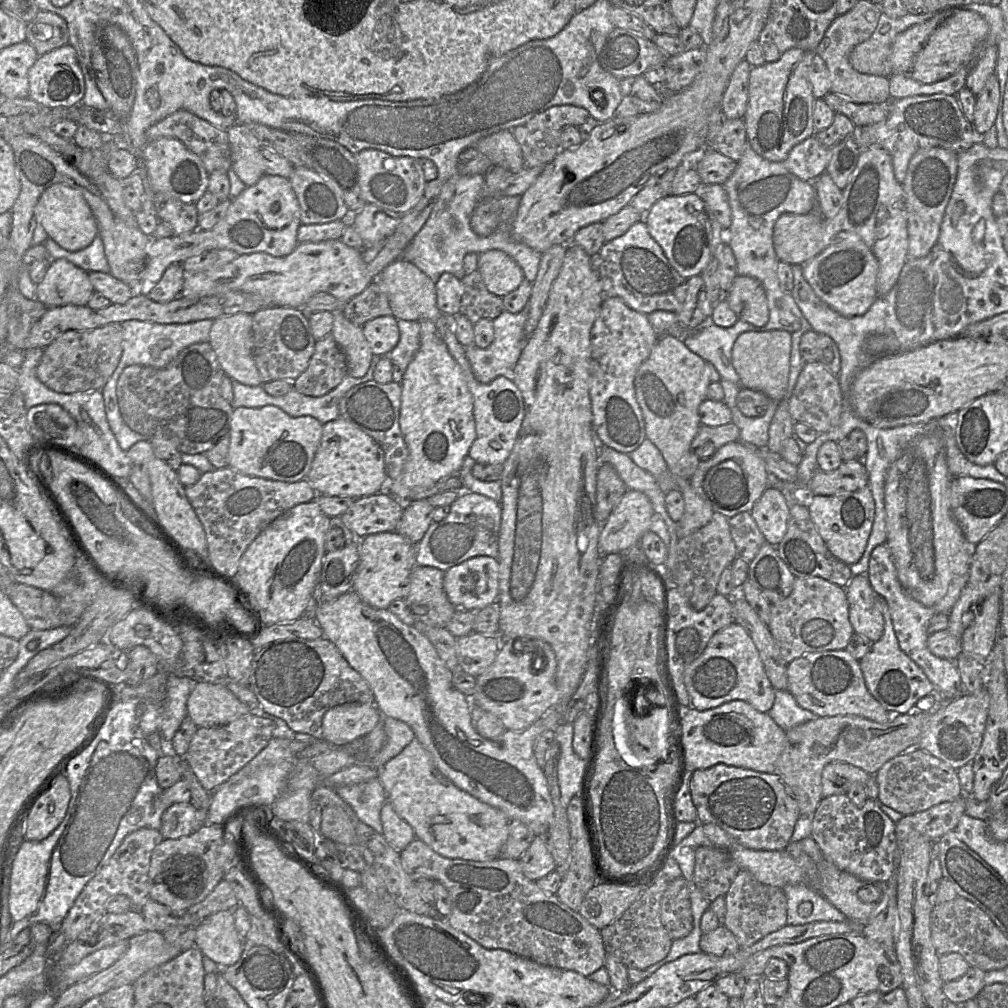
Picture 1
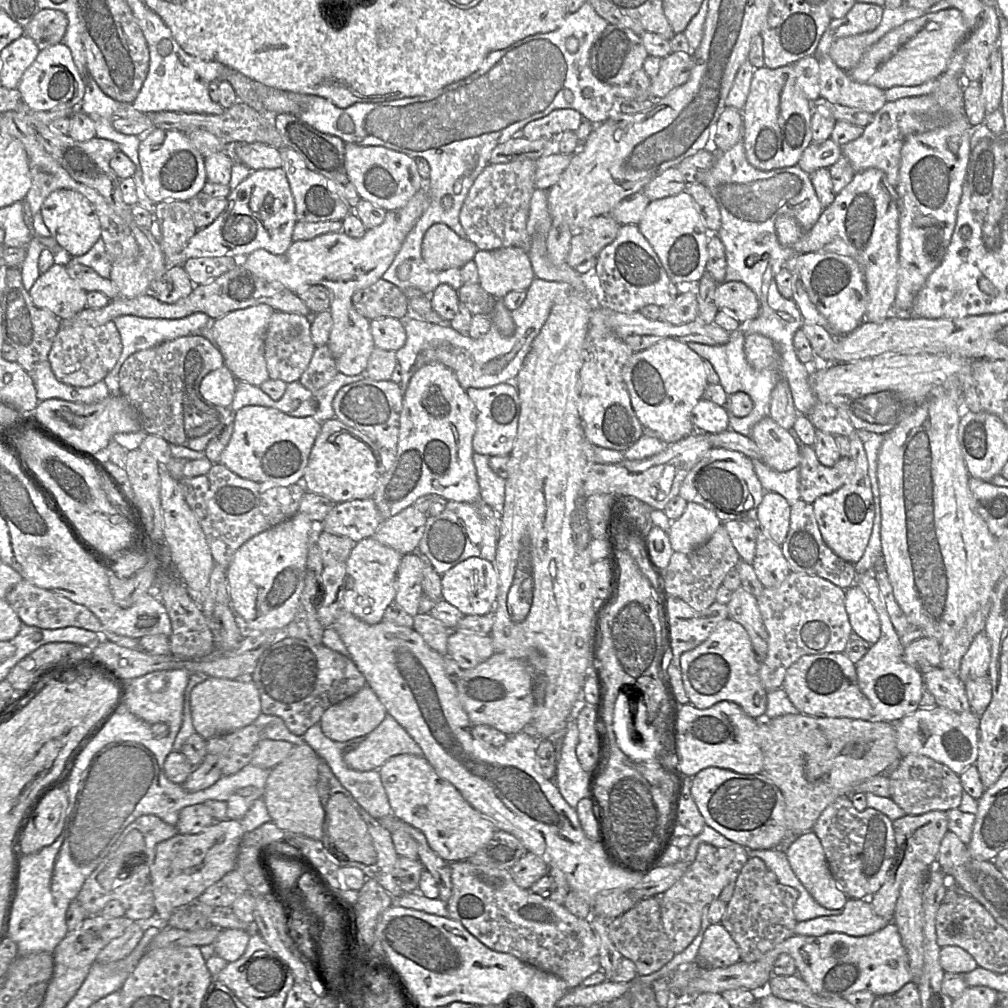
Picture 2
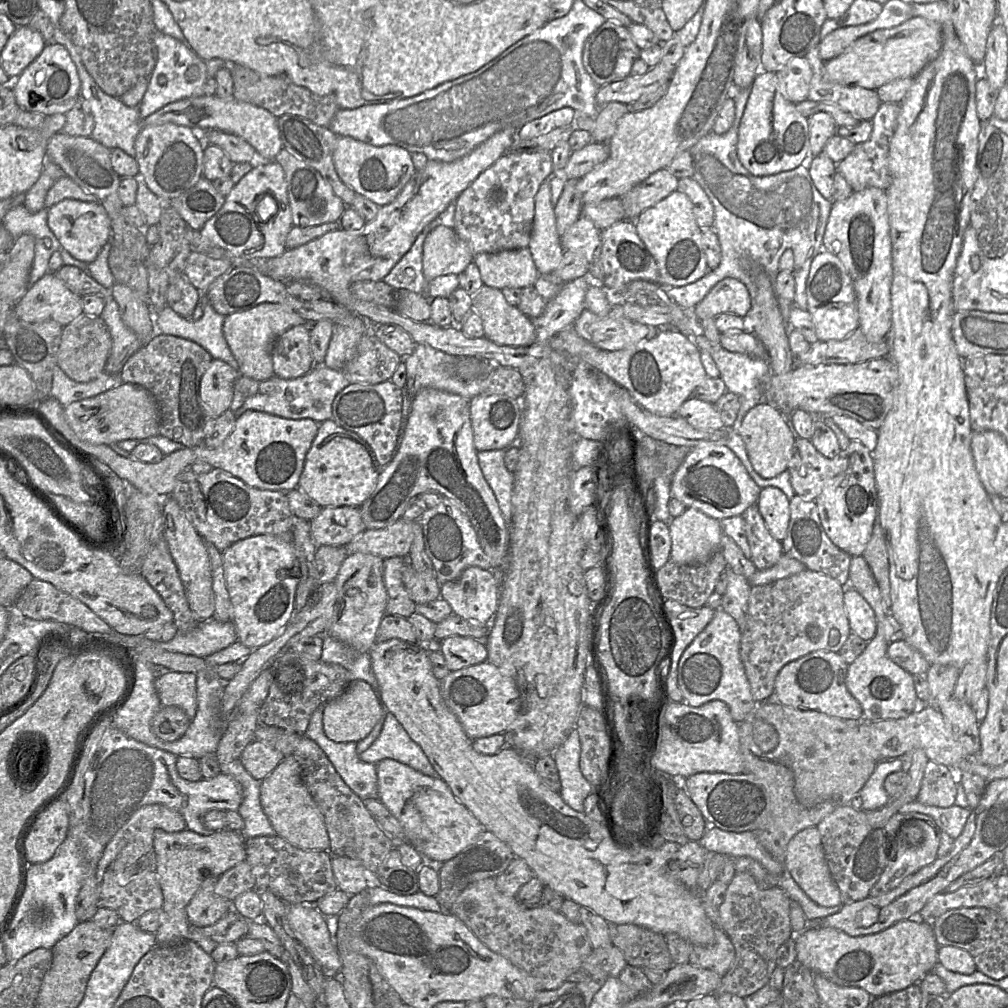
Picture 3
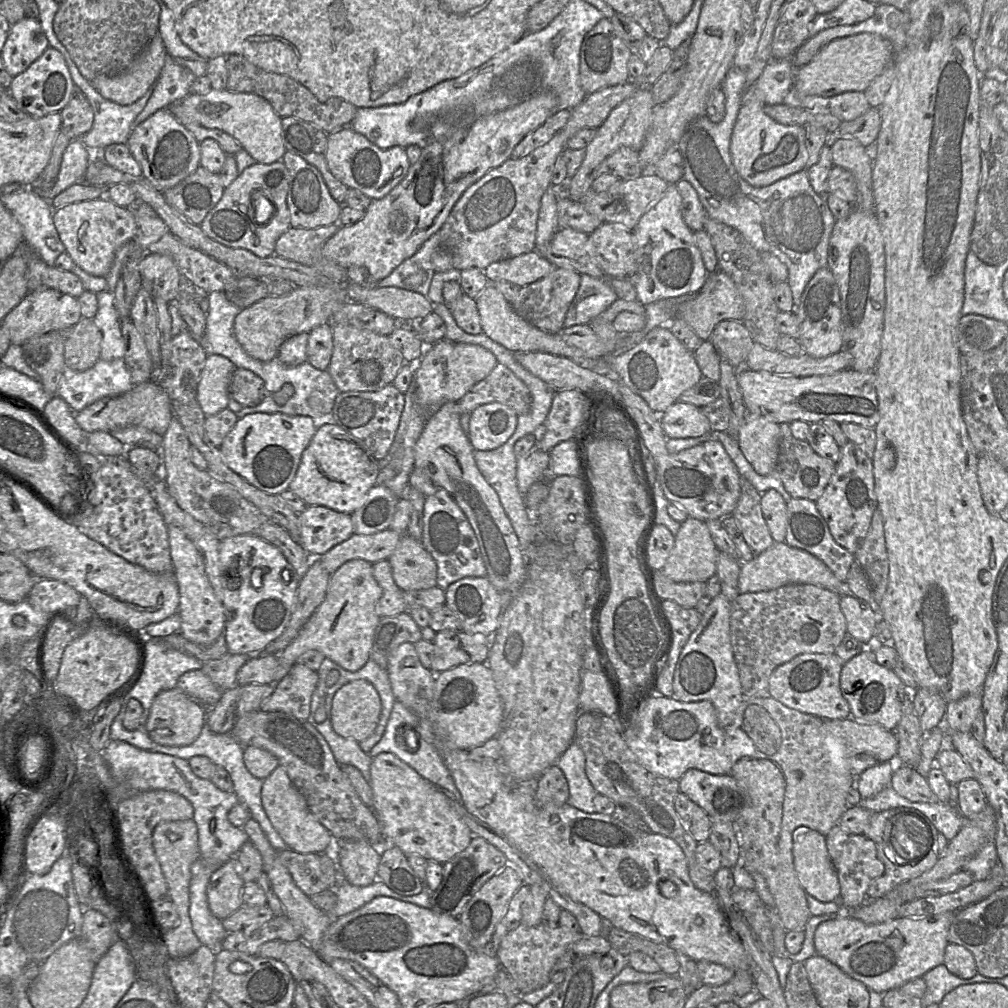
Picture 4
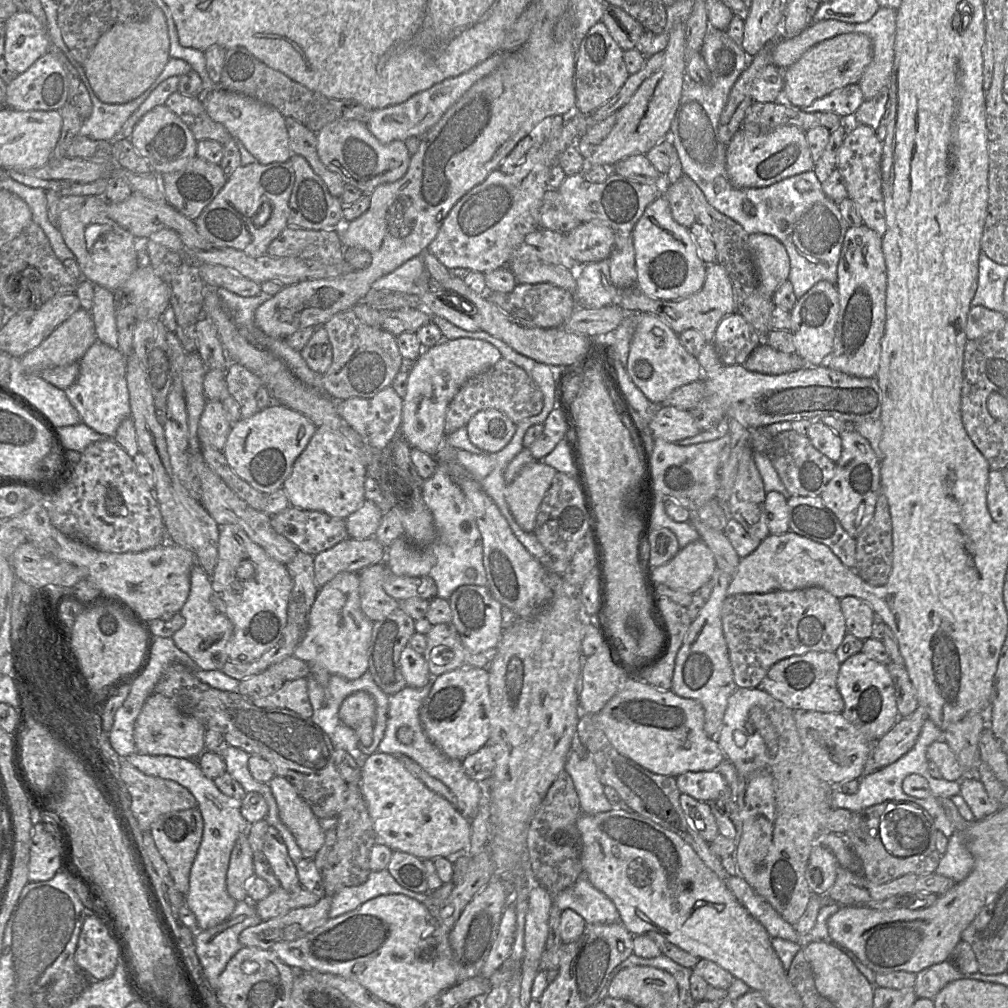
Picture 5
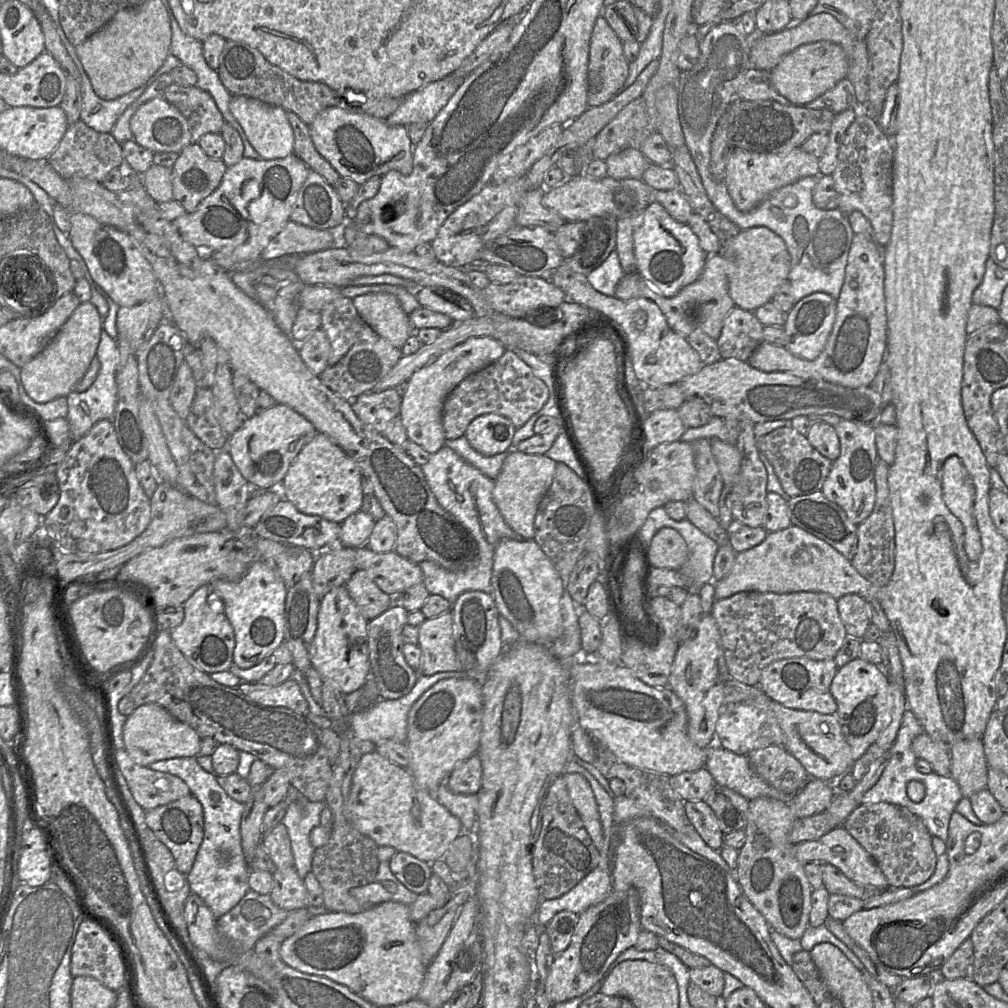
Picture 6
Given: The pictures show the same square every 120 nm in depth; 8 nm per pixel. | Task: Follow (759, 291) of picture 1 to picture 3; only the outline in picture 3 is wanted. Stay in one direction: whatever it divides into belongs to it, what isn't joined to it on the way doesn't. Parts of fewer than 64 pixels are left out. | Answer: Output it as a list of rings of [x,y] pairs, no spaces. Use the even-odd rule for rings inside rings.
[[[727,277],[719,281],[691,311],[701,321],[721,314],[733,314],[744,319],[751,309],[751,298],[745,285]]]

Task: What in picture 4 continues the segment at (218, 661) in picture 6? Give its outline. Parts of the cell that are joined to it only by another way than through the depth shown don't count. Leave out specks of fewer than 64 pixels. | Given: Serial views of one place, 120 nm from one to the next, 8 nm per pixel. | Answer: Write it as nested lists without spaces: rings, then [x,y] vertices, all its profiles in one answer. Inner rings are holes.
[[[167,525],[167,532],[173,571],[179,590],[177,611],[181,618],[179,632],[195,644],[210,645],[224,632],[226,611],[214,593],[205,572],[203,557],[196,546],[177,526]]]

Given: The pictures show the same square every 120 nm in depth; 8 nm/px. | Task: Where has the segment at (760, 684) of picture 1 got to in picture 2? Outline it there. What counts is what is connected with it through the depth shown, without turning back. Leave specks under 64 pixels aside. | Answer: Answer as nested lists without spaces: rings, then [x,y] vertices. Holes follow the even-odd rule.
[[[730,618],[721,621],[704,642],[681,655],[680,667],[689,704],[698,709],[707,709],[718,702],[731,701],[748,716],[764,718],[768,691],[760,680],[760,660],[740,623]]]

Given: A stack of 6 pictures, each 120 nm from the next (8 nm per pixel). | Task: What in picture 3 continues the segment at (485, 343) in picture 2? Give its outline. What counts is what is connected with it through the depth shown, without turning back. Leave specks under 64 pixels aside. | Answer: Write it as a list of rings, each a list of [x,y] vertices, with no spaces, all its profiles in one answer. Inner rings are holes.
[[[579,277],[561,287],[543,313],[531,319],[536,332],[535,343],[548,343],[552,336],[574,324],[585,309],[585,295],[590,285],[589,278]],[[416,344],[413,353],[402,361],[406,365],[406,382],[402,390],[402,418],[399,435],[397,439],[397,449],[401,443],[403,432],[407,424],[413,399],[417,393],[424,388],[434,388],[441,391],[460,395],[466,399],[472,399],[479,395],[480,380],[463,380],[455,374],[455,365],[458,357],[447,354],[432,348],[427,344]]]

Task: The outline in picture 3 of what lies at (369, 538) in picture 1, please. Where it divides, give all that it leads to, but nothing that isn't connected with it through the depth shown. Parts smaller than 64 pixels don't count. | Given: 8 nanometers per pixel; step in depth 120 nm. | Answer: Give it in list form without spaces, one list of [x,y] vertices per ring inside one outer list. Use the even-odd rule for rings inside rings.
[[[367,553],[349,554],[333,581],[337,599],[324,635],[329,635],[360,653],[368,653],[376,643],[376,633],[386,614],[387,591],[383,579],[384,559]]]

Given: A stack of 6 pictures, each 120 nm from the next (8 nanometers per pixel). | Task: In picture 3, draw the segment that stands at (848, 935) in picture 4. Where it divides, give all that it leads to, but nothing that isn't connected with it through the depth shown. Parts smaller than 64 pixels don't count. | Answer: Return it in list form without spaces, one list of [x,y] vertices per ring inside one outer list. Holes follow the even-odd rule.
[[[918,918],[902,920],[876,934],[858,937],[821,926],[794,935],[797,960],[814,974],[821,974],[839,986],[862,988],[873,998],[919,983],[938,963],[939,945],[932,921]]]

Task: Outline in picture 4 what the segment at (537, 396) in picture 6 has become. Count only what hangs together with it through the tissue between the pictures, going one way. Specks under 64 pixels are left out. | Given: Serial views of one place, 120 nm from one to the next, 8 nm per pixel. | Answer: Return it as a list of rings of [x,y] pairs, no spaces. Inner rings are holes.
[[[499,362],[487,377],[476,383],[457,402],[457,405],[461,415],[492,402],[507,405],[518,415],[527,413],[531,407],[531,395],[525,383]]]

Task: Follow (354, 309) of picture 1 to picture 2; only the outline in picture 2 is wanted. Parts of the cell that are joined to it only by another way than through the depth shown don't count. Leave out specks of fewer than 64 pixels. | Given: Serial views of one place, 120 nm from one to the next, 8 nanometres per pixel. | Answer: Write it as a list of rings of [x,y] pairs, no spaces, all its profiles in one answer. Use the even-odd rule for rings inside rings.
[[[380,278],[356,291],[352,295],[352,305],[368,320],[385,317],[401,319],[408,312],[409,299],[396,285]]]

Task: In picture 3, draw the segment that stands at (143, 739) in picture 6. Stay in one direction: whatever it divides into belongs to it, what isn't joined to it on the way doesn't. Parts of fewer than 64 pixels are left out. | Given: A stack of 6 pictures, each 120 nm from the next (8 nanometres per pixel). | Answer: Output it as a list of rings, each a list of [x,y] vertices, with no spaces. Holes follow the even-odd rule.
[[[161,706],[152,719],[152,731],[161,740],[172,742],[181,738],[191,720],[178,706]]]

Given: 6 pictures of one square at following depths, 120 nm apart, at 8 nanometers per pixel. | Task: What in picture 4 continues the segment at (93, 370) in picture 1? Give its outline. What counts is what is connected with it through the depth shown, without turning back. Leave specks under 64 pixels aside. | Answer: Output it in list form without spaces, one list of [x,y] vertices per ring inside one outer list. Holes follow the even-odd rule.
[[[82,317],[64,340],[65,365],[75,371],[85,371],[100,359],[102,333],[93,318]]]

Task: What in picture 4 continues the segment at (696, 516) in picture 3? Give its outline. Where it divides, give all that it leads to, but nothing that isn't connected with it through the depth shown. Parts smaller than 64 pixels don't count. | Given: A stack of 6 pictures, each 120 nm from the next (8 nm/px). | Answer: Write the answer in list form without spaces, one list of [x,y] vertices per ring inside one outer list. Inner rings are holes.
[[[688,517],[681,523],[674,536],[674,546],[660,570],[670,580],[677,583],[706,583],[716,574],[717,559],[720,551],[716,548],[705,521]]]

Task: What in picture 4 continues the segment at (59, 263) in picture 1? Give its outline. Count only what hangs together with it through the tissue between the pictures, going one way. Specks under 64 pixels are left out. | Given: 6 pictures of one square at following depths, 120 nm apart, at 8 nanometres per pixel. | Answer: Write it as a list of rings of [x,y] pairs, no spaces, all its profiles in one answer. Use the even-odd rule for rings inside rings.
[[[35,290],[29,292],[23,300],[3,319],[1,326],[7,331],[12,344],[22,346],[34,336],[51,331],[69,331],[82,318],[77,298],[57,290]]]

